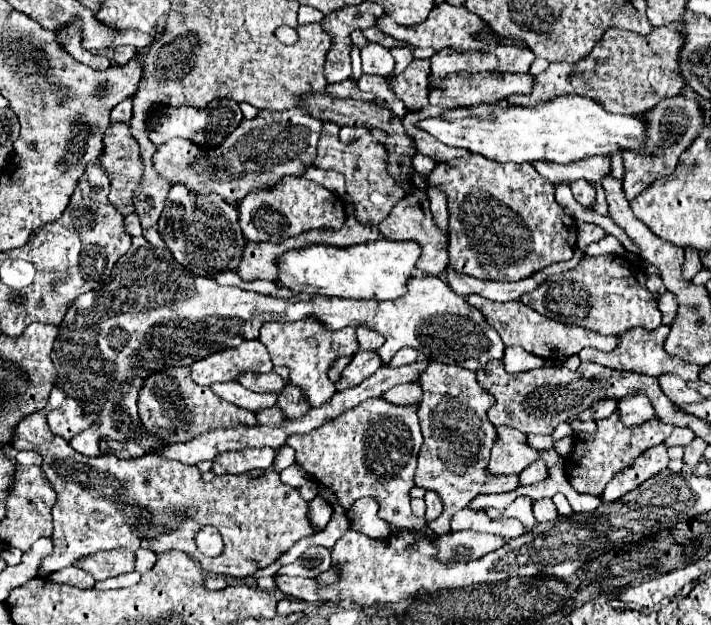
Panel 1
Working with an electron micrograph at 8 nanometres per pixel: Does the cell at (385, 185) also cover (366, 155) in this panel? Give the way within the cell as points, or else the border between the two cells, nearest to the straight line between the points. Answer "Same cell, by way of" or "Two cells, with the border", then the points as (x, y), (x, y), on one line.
Same cell, by way of (377, 171)

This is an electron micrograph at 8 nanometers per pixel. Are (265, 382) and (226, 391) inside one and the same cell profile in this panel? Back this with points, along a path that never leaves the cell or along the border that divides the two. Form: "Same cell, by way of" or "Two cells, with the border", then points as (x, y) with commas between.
Two cells, with the border (238, 382), (245, 388), (252, 390), (255, 393), (277, 393), (277, 395), (279, 395)

